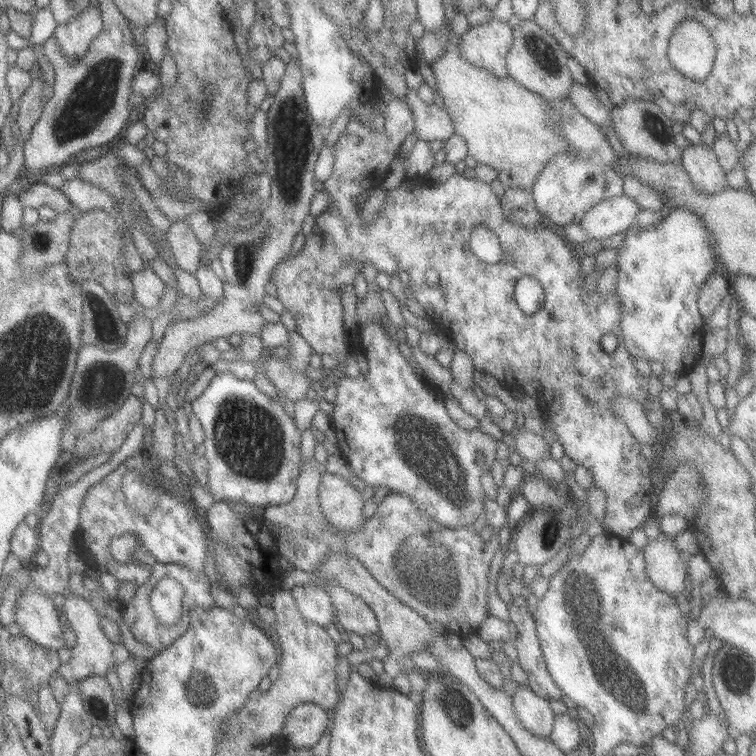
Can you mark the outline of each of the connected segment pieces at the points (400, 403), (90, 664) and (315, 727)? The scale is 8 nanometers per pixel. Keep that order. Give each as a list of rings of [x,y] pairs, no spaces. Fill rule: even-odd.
[[[375,322],[359,326],[356,347],[367,361],[367,372],[349,380],[337,378],[329,417],[338,439],[337,446],[343,451],[349,468],[366,486],[408,496],[417,510],[443,528],[473,526],[476,518],[483,515],[480,476],[489,471],[495,458],[495,440],[483,434],[480,428],[469,431],[450,420],[443,407],[444,395],[415,376],[409,361],[398,352],[396,342],[389,338],[383,326]],[[475,454],[481,454],[483,460],[477,461]]]
[[[65,587],[62,596],[61,619],[66,629],[73,630],[75,644],[69,648],[71,654],[67,663],[60,669],[60,675],[66,680],[67,684],[74,680],[83,680],[93,676],[105,677],[107,670],[114,670],[115,662],[119,662],[120,659],[119,655],[112,652],[113,643],[101,631],[99,625],[101,615],[91,607],[82,593],[73,593],[69,587]]]
[[[313,703],[298,704],[293,707],[282,728],[288,746],[310,748],[317,743],[327,730],[327,714]]]

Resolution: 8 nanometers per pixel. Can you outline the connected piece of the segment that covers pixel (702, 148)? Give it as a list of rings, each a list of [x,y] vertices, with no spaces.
[[[689,144],[680,152],[680,165],[698,191],[714,193],[727,186],[715,153],[707,145]]]

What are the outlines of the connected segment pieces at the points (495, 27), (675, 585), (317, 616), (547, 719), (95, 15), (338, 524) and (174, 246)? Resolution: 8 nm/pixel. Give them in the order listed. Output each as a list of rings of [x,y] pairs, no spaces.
[[[491,18],[483,24],[470,25],[455,47],[467,64],[486,70],[495,78],[505,78],[505,55],[511,41],[512,23]]]
[[[659,533],[657,539],[647,541],[640,549],[647,579],[655,588],[673,598],[688,591],[686,563],[676,546],[675,537]]]
[[[305,583],[294,586],[290,593],[303,620],[321,627],[335,621],[332,604],[325,588]]]
[[[526,685],[514,688],[510,695],[520,725],[533,736],[547,739],[552,731],[554,712],[548,700],[533,694]]]
[[[90,4],[67,22],[56,23],[52,37],[65,58],[79,60],[101,27],[100,11],[95,4]]]
[[[321,472],[317,489],[317,504],[328,524],[341,532],[354,531],[362,527],[363,499],[344,478],[336,474]]]
[[[186,219],[171,222],[164,237],[177,268],[192,275],[200,265],[202,245],[197,242]]]

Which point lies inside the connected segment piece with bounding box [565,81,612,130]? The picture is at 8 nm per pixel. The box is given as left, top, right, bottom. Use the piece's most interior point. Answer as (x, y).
(579, 95)

